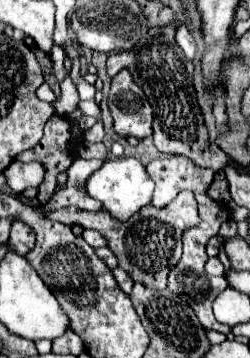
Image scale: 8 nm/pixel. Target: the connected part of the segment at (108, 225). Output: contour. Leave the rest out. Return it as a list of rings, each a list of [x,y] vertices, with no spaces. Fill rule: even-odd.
[[[181,192],[171,204],[167,204],[161,210],[147,204],[145,208],[141,208],[141,212],[137,212],[127,222],[109,220],[109,212],[105,214],[105,210],[85,212],[85,210],[73,208],[73,206],[51,212],[47,218],[57,220],[61,224],[69,224],[69,226],[77,224],[81,228],[93,228],[93,230],[101,232],[101,236],[105,236],[105,240],[107,240],[109,250],[117,256],[119,268],[123,268],[135,282],[141,282],[153,290],[165,288],[169,270],[181,258],[181,230],[200,222],[195,196],[191,192]],[[115,224],[117,224],[117,234],[115,234]]]

